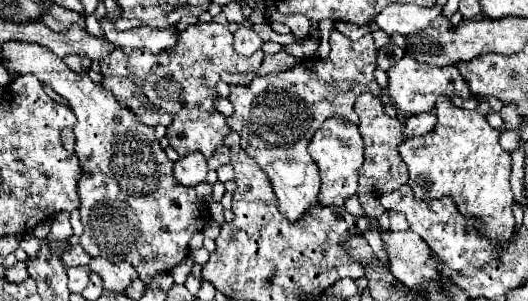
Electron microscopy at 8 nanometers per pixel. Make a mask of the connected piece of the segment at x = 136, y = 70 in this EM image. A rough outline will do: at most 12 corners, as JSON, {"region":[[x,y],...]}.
{"region":[[217,22],[159,54],[115,48],[103,74],[129,76],[173,116],[179,156],[211,158],[231,132],[215,110],[221,72],[255,72]]}

